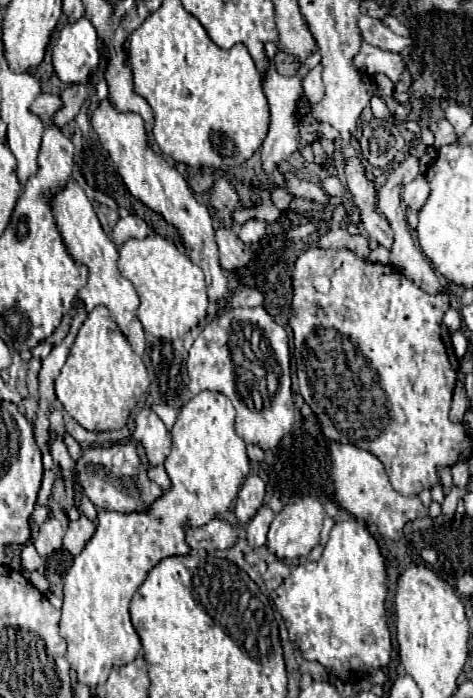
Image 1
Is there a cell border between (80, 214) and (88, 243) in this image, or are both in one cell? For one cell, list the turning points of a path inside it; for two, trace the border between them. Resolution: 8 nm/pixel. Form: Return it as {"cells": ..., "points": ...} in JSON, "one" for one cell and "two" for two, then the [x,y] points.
{"cells":"one","points":[[86,228]]}

